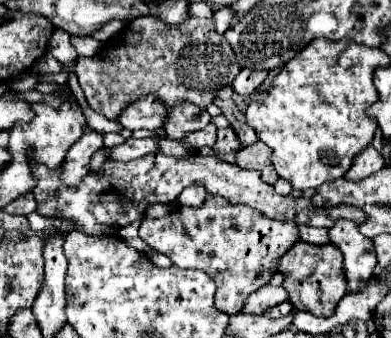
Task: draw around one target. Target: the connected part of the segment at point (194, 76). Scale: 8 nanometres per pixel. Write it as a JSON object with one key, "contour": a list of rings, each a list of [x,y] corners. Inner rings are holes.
{"contour":[[[138,17],[106,41],[94,57],[78,57],[76,61],[76,75],[88,105],[112,121],[126,105],[148,93],[166,105],[190,101],[206,109],[216,93],[234,81],[238,71],[238,59],[226,37],[216,33],[214,19],[196,17],[176,27],[168,27],[156,17]]]}

